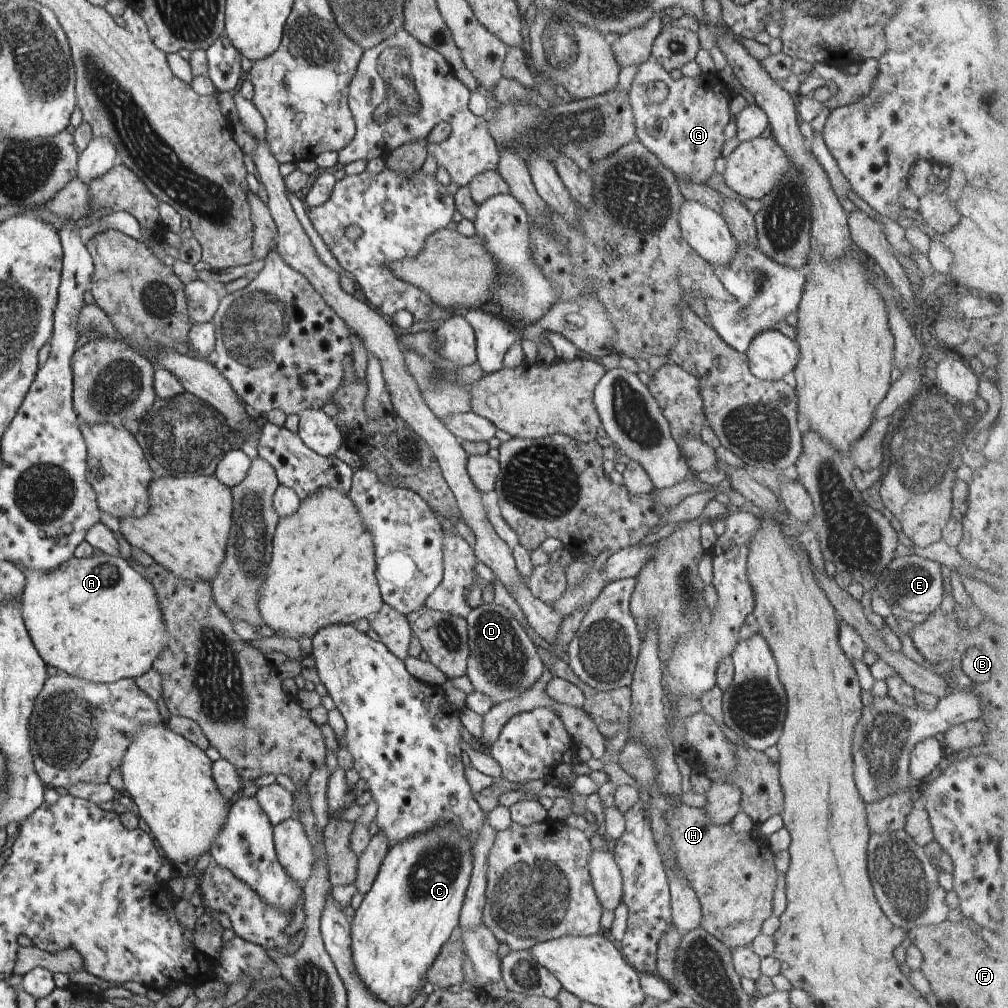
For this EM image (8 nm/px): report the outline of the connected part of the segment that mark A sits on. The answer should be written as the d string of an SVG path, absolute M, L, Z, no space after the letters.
M97 551L90 558L75 558L68 560L67 563L60 564L60 568L54 568L50 572L38 572L38 570L28 570L22 566L21 570L26 576L26 584L23 590L20 609L22 610L23 621L26 622L27 632L35 644L40 657L48 662L48 667L52 666L70 676L74 676L92 683L111 684L121 679L136 679L152 670L154 660L162 652L166 644L167 622L164 621L163 610L158 608L156 594L152 586L126 562L126 555L111 556L110 554L99 554Z

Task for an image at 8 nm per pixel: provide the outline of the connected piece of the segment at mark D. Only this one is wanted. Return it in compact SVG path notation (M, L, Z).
M491 603L472 608L466 616L469 641L468 680L475 692L492 698L494 705L518 698L544 673L538 648L509 610Z

